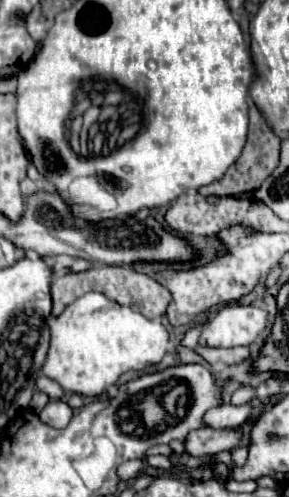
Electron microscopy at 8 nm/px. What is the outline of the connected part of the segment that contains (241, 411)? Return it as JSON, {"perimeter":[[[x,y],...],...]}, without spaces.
{"perimeter":[[[220,405],[220,407],[212,407],[212,411],[208,411],[208,415],[204,415],[204,425],[206,427],[240,427],[248,417],[250,417],[252,407],[250,405]]]}

